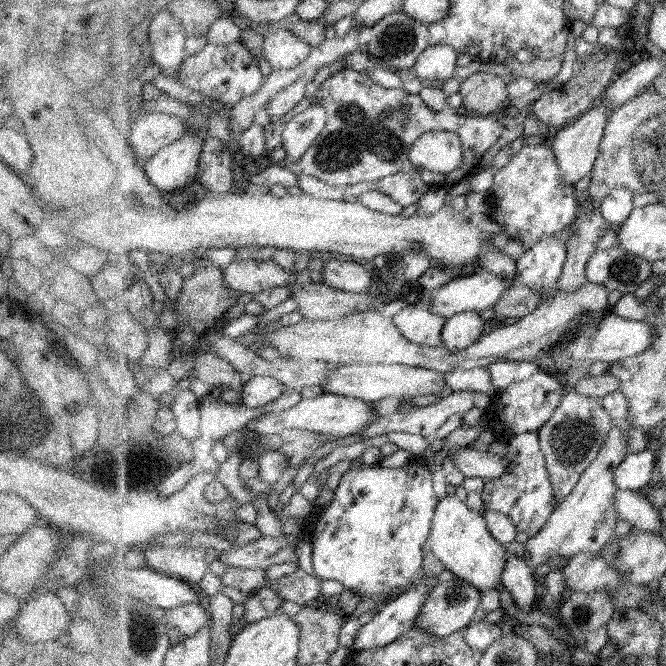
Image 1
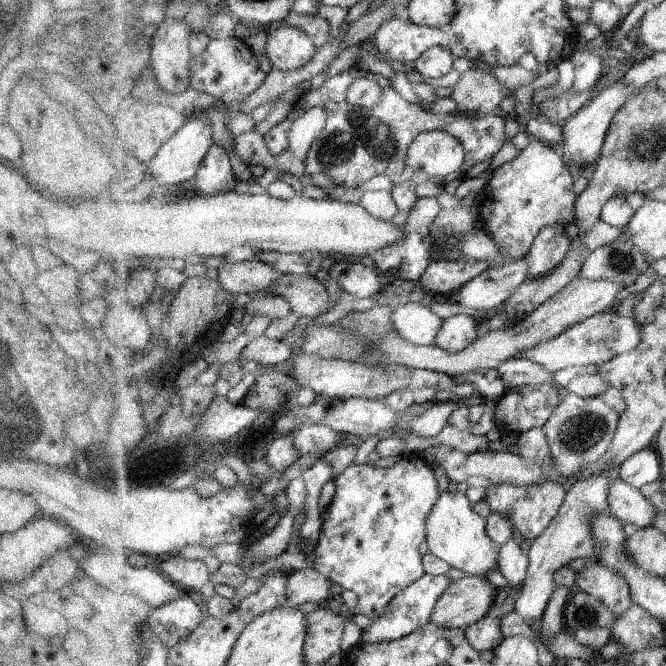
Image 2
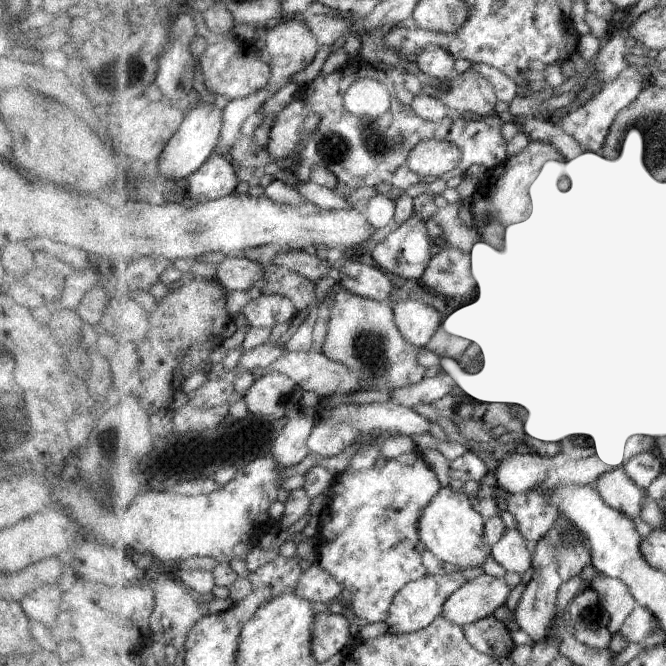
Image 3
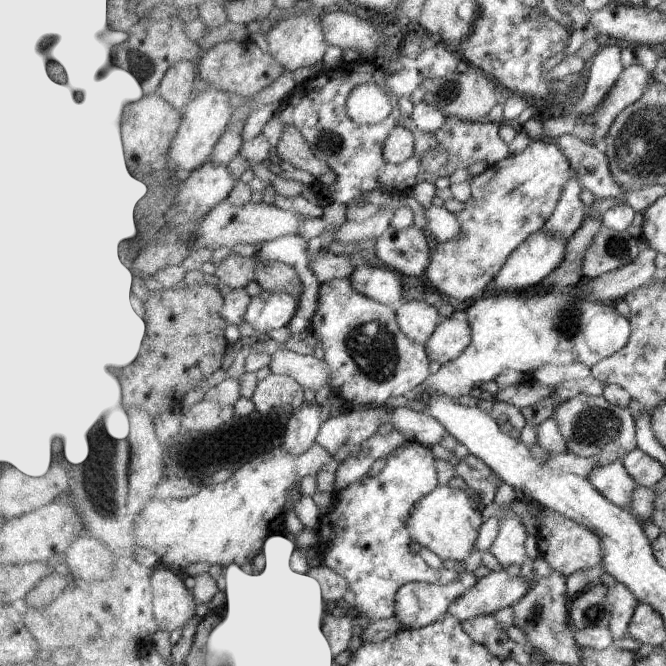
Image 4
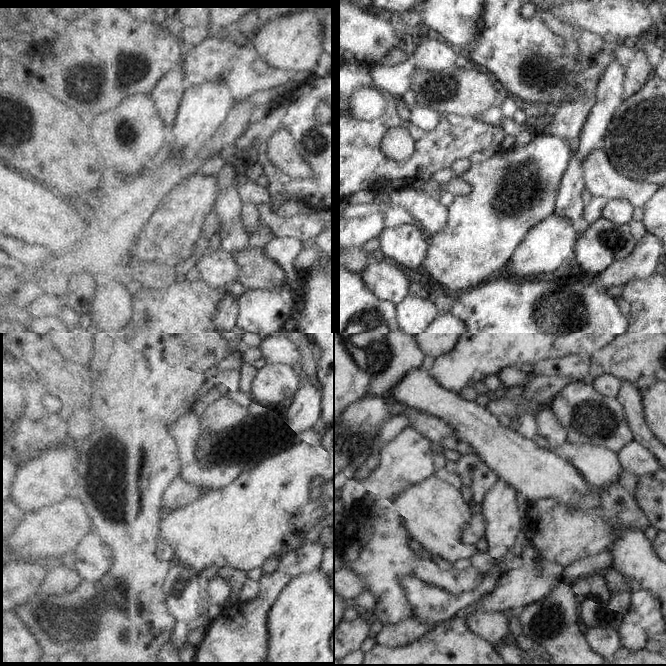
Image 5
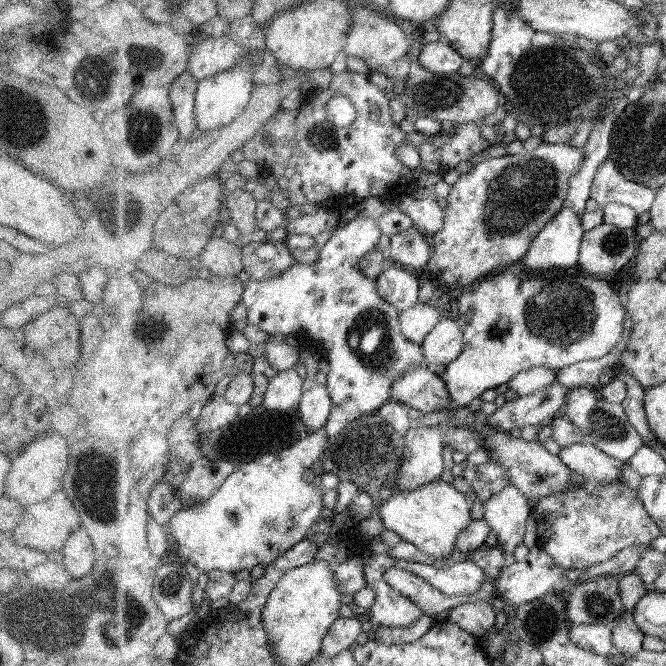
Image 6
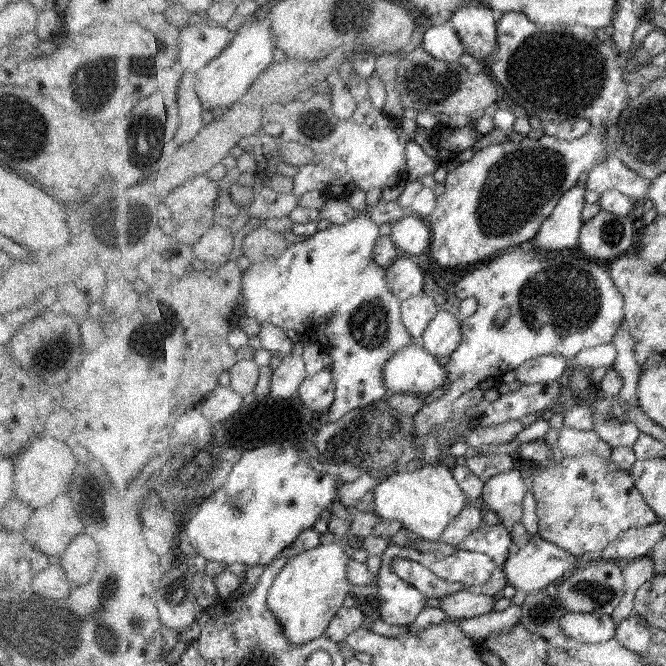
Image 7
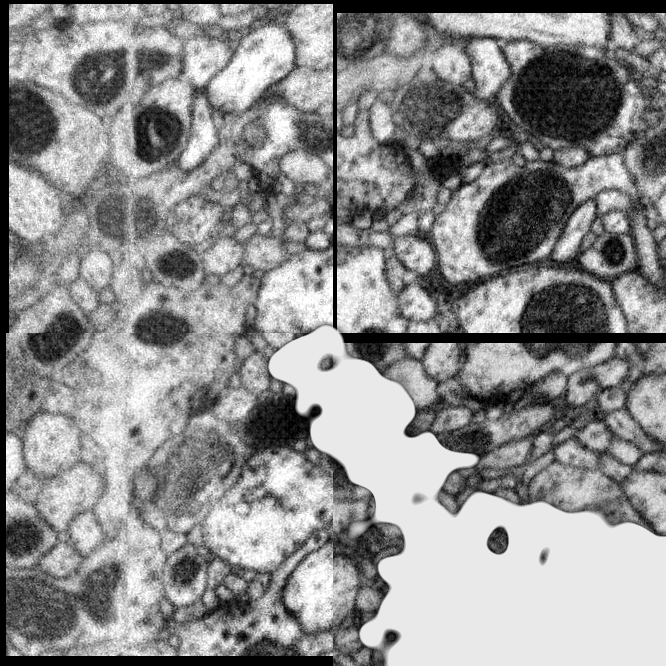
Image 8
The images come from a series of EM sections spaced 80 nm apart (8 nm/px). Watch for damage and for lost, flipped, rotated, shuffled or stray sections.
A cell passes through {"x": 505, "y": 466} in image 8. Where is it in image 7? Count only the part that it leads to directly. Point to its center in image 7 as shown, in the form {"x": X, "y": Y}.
{"x": 499, "y": 435}

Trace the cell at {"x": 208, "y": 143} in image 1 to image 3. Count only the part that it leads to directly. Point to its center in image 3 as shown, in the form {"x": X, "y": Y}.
{"x": 216, "y": 180}

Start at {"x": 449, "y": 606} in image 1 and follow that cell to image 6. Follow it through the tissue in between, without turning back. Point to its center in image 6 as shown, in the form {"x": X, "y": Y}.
{"x": 539, "y": 574}

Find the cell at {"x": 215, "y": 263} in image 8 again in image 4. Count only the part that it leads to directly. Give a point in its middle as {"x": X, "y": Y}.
{"x": 236, "y": 271}

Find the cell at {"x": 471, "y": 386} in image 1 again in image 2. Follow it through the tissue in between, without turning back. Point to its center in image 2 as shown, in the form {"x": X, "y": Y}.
{"x": 488, "y": 384}

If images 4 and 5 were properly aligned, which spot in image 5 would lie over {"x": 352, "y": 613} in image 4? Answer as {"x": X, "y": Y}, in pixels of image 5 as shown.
{"x": 362, "y": 615}

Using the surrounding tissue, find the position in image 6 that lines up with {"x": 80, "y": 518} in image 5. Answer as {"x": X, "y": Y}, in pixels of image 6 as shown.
{"x": 69, "y": 518}

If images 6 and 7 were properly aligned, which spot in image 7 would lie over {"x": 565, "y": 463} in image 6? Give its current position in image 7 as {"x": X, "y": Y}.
{"x": 564, "y": 453}

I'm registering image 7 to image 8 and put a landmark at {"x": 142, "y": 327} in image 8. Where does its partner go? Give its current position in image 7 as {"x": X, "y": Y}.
{"x": 134, "y": 334}

